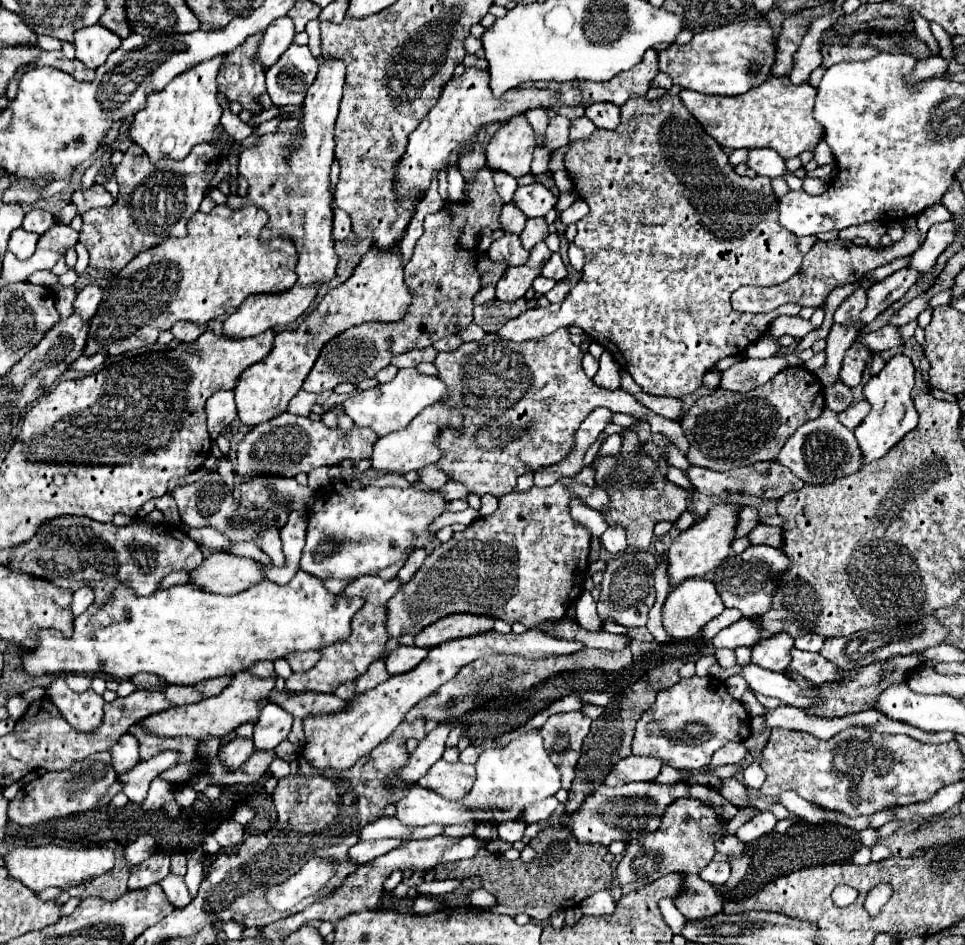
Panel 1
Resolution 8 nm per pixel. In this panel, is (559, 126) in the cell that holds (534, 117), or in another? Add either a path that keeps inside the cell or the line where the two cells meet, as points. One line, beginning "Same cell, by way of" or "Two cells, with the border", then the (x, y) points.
Two cells, with the border (544, 146), (544, 135), (547, 131), (547, 126), (550, 119)

